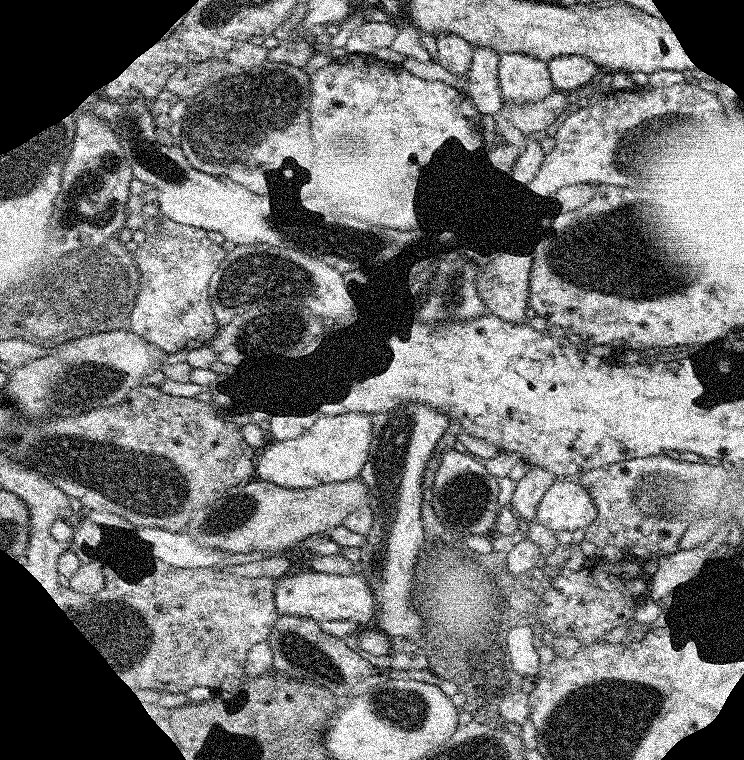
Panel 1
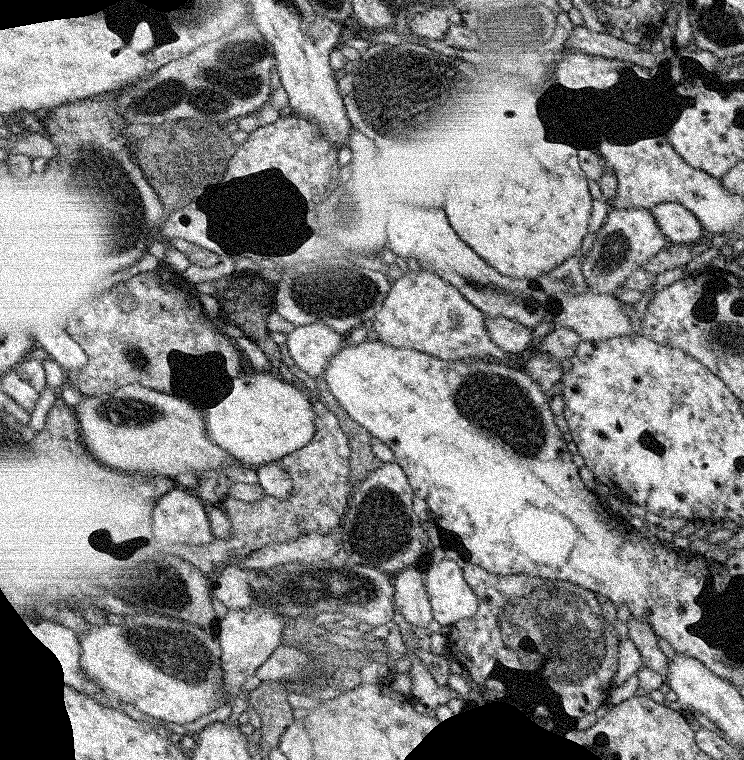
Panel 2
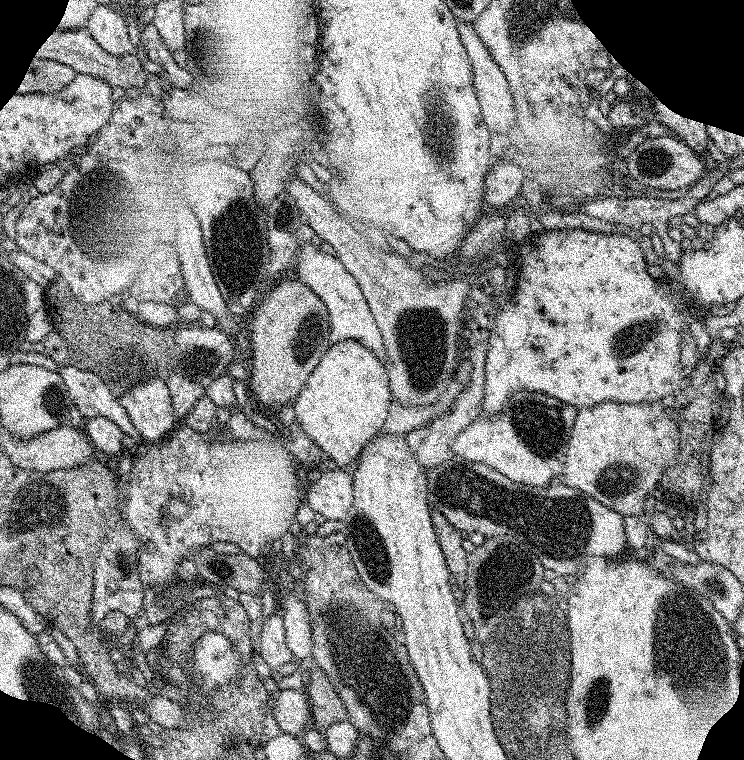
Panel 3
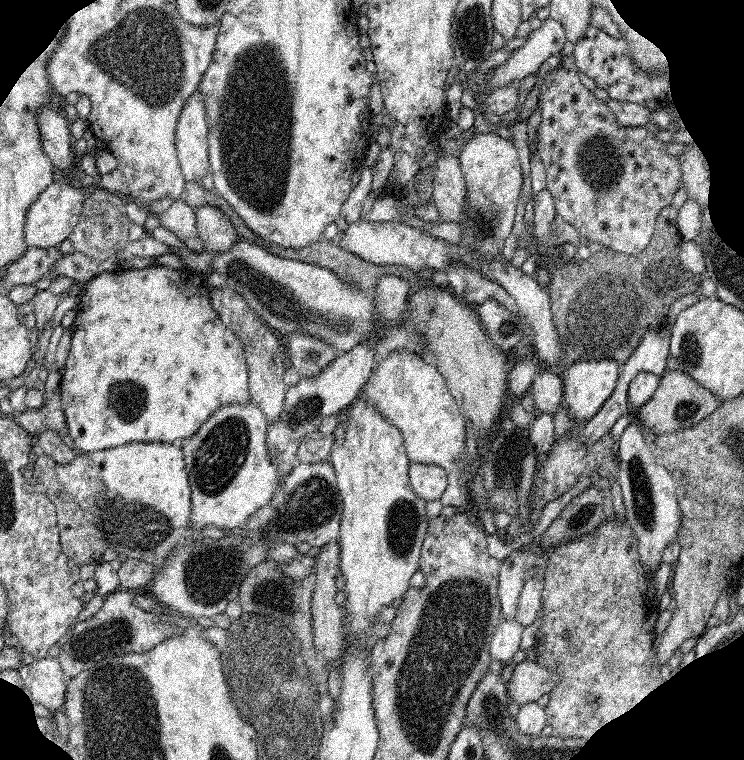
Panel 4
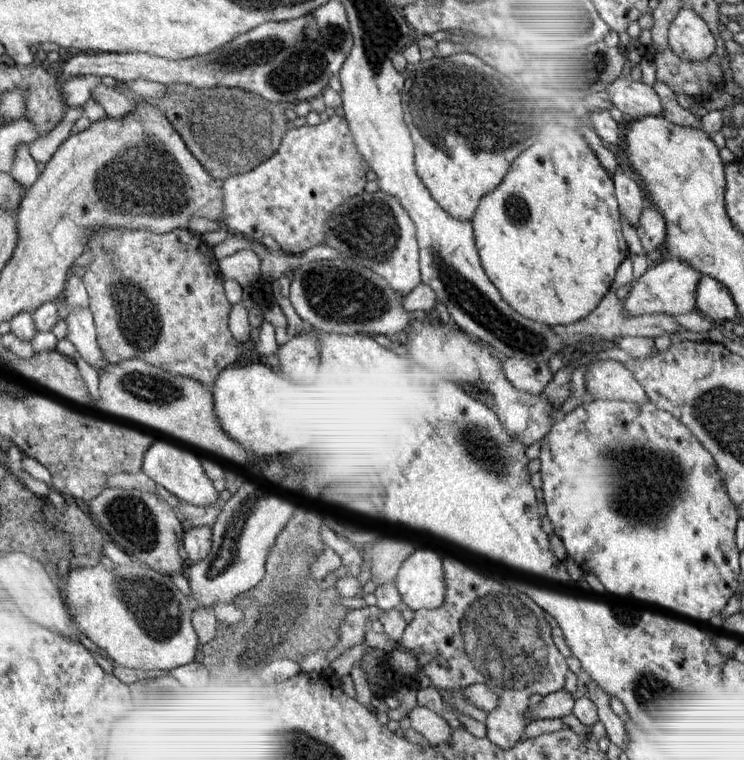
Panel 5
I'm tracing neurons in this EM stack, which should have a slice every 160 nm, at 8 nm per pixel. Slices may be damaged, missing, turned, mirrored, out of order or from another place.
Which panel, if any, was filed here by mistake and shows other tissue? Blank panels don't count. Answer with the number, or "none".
none

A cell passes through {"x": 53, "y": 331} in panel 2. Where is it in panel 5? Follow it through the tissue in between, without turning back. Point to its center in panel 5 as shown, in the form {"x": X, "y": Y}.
{"x": 82, "y": 331}

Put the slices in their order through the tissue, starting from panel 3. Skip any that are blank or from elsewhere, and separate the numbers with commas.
3, 4, 1, 5, 2

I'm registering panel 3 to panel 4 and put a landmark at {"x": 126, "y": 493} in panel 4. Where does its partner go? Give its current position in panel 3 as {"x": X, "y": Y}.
{"x": 634, "y": 444}

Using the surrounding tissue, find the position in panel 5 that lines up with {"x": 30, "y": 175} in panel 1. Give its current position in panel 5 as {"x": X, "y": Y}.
{"x": 269, "y": 0}

